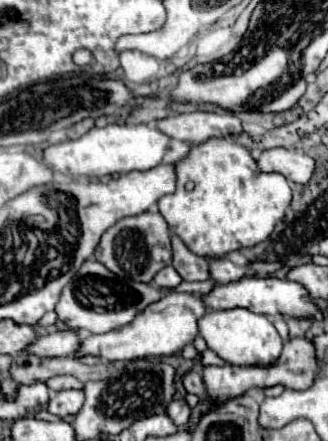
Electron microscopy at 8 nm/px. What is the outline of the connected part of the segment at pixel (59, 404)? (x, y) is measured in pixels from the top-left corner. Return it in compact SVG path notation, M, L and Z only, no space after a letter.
M67 389L67 391L59 391L51 397L47 411L57 417L67 417L67 415L77 415L81 407L83 407L83 391Z

